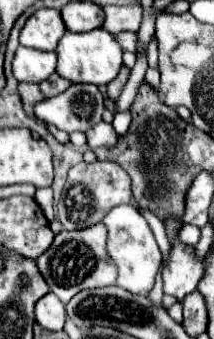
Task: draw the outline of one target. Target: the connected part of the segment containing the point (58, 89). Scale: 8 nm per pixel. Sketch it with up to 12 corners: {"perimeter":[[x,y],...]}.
{"perimeter":[[53,73],[41,81],[45,97],[55,97],[71,87],[71,81]]}

